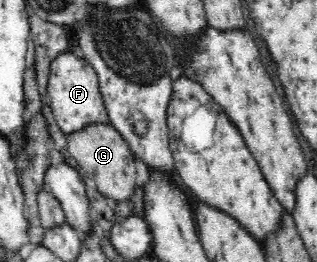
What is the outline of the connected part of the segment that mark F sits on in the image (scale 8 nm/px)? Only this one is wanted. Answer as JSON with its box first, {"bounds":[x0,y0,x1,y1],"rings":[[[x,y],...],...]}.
{"bounds":[47,51,111,135],"rings":[[[70,51],[61,52],[50,64],[47,85],[50,107],[57,120],[59,129],[65,135],[74,134],[92,125],[111,124],[99,88],[99,81],[94,68],[82,57]]]}

